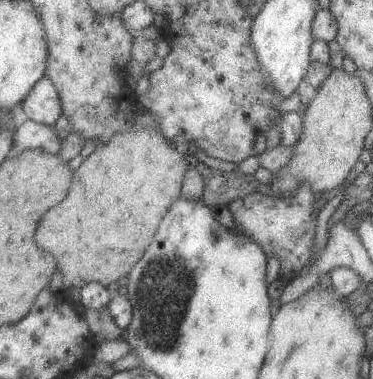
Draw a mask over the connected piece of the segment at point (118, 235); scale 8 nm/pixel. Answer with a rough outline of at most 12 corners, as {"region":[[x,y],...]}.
{"region":[[119,132],[45,216],[66,287],[132,274],[189,162]]}

